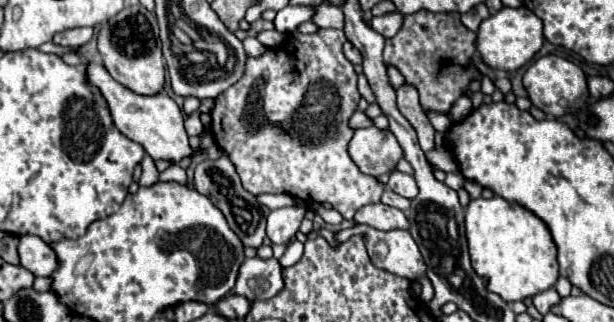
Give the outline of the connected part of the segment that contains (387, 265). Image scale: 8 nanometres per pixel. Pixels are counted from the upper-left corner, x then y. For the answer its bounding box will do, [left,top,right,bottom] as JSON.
[349,224,425,280]

